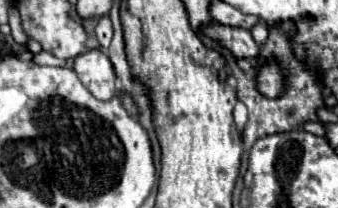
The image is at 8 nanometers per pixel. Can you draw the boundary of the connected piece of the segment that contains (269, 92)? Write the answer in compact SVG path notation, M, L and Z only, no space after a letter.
M267 64L259 70L259 76L257 76L257 82L259 82L259 90L261 94L269 96L269 98L275 98L279 96L283 90L283 78L281 78L281 70L275 66L275 64Z

